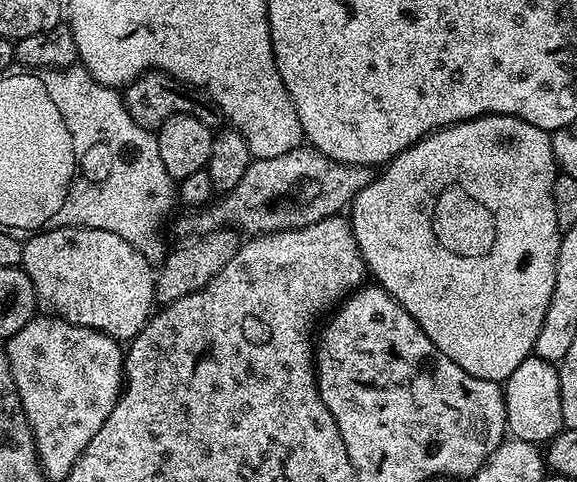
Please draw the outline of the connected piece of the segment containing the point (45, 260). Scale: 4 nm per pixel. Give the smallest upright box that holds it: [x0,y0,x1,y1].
[21,226,155,341]

